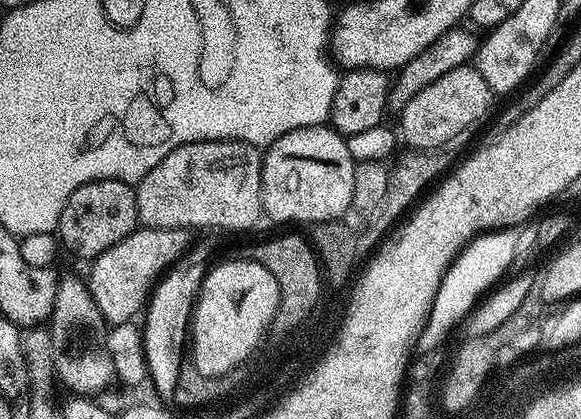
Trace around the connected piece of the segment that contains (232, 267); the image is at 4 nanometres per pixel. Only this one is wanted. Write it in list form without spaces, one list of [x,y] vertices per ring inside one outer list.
[[[249,258],[217,264],[204,277],[202,289],[194,303],[193,348],[203,372],[224,372],[227,364],[235,364],[235,360],[239,360],[239,356],[255,344],[259,328],[267,324],[267,316],[271,316],[271,308],[275,308],[277,278],[273,278],[265,266]]]

